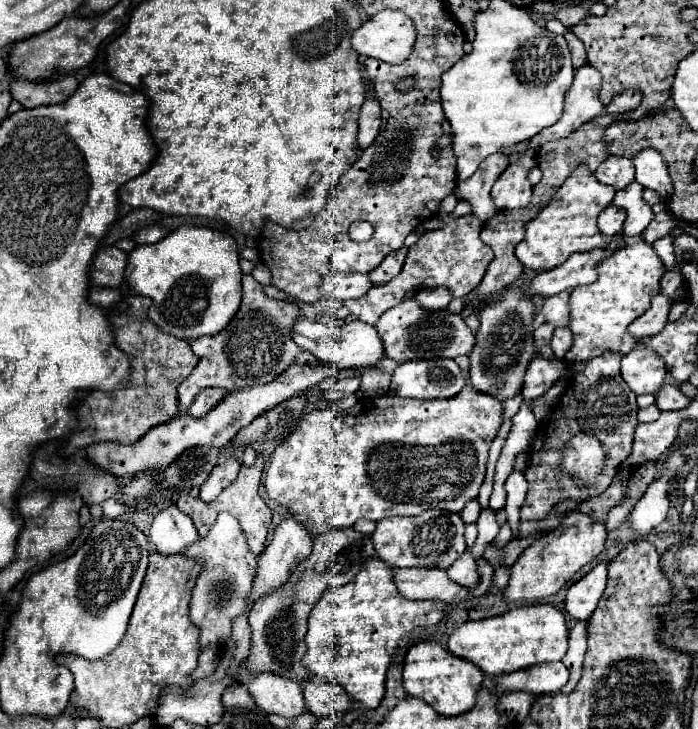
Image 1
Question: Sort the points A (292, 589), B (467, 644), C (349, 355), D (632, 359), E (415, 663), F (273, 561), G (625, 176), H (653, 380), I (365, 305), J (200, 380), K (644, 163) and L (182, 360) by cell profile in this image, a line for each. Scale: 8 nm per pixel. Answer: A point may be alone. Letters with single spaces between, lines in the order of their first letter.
A
B
C
D H
E
F
G
I
J
K
L

